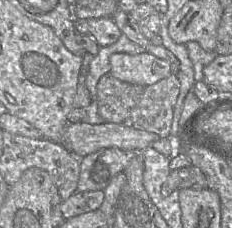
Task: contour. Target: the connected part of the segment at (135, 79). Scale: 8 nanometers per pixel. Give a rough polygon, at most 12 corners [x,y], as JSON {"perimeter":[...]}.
{"perimeter":[[153,54],[110,56],[110,74],[148,86],[171,65]]}

